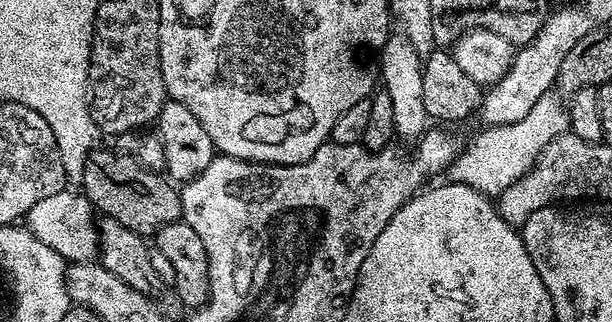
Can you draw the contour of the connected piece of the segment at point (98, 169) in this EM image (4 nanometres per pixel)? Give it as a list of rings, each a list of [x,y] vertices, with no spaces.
[[[93,149],[91,155],[87,155],[87,167],[83,167],[80,188],[94,210],[142,235],[155,235],[167,227],[167,223],[182,220],[178,186],[158,170],[146,169],[128,153],[114,149]]]

